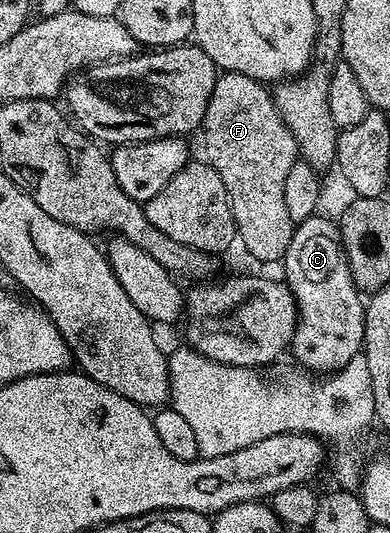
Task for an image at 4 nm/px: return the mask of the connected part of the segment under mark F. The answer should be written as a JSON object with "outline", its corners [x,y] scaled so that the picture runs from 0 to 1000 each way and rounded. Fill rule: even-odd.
{"outline":[[[615,137],[562,139],[544,182],[533,182],[515,253],[528,274],[526,304],[564,325],[564,340],[574,340],[574,355],[585,355],[615,456],[631,462],[646,484],[672,493],[731,488],[759,420],[738,407],[728,338],[738,334],[738,317],[767,304],[769,285],[754,251],[708,205],[695,165],[679,154]]]}

